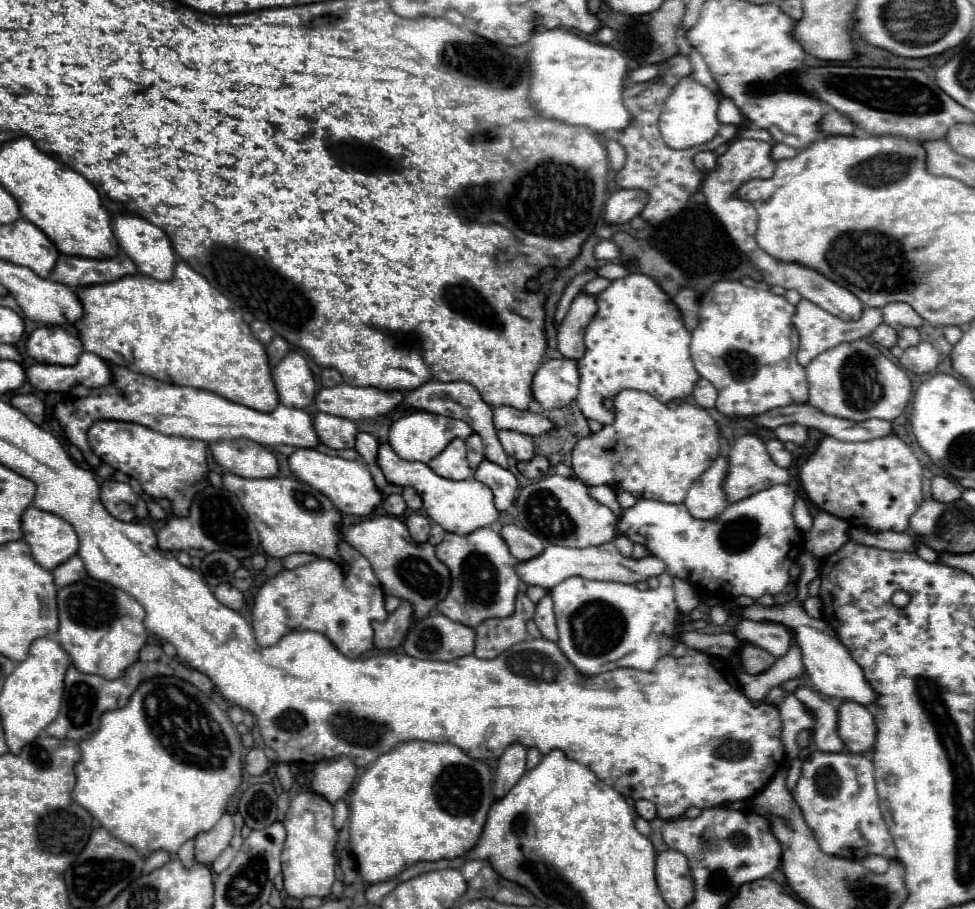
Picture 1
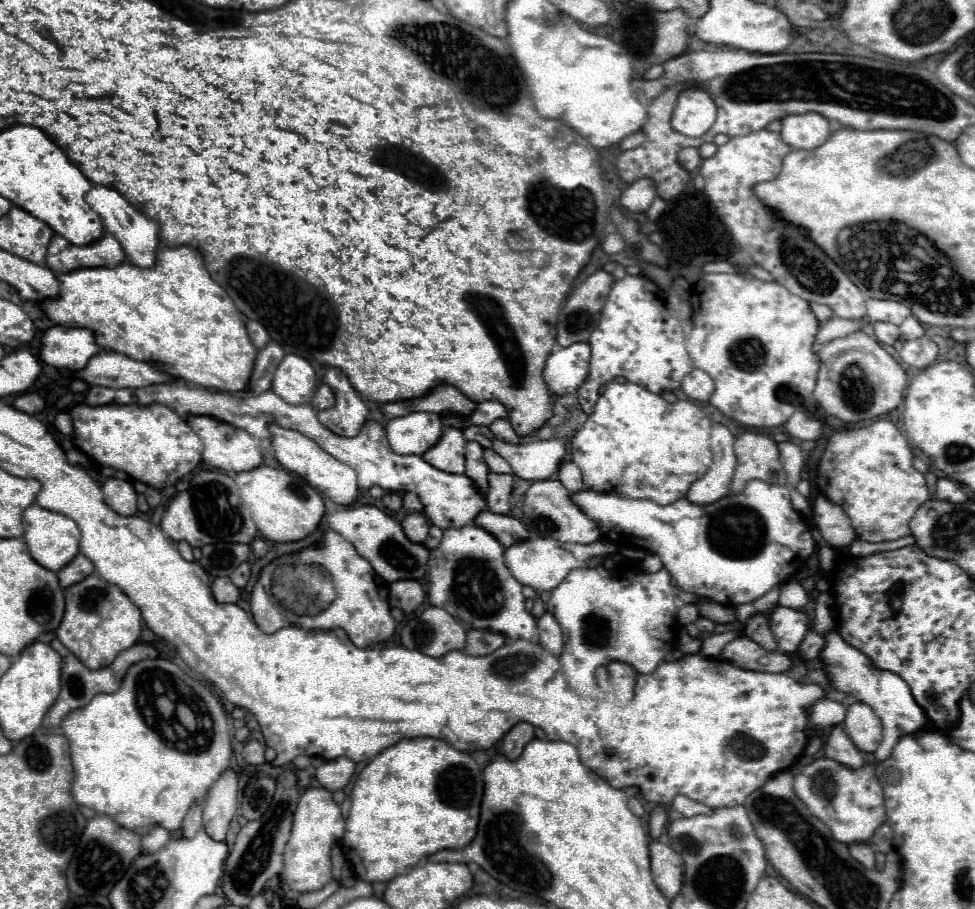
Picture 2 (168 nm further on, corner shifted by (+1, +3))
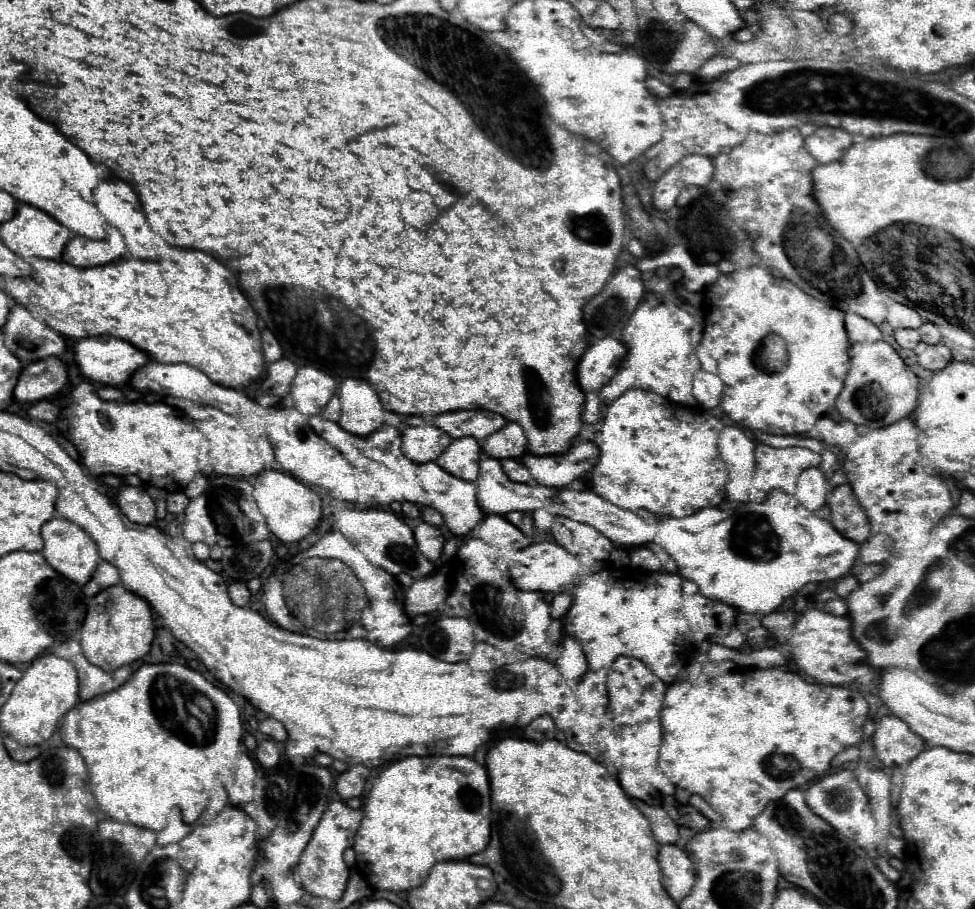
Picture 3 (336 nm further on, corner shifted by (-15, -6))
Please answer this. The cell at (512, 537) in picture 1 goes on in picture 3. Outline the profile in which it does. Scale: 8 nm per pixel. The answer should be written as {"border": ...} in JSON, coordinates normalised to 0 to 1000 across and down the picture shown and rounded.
{"border":[[[498,565],[494,576],[484,583],[484,590],[494,592],[498,598],[509,603],[539,603],[546,596],[531,579],[513,565]]]}

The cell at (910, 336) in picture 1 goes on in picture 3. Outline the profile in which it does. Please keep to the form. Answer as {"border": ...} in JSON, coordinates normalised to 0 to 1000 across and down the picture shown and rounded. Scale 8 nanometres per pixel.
{"border":[[[948,354],[948,356],[942,361],[942,365],[944,365],[944,374],[946,374],[948,378],[962,378],[962,376],[966,374],[964,361],[962,361],[960,356],[956,356],[956,354]]]}

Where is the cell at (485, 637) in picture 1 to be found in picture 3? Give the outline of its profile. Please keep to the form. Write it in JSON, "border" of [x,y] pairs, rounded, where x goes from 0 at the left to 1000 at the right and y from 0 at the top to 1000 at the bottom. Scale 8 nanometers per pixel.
{"border":[[[488,706],[486,717],[480,726],[480,733],[484,737],[494,737],[494,739],[505,739],[517,730],[519,730],[519,719],[515,719],[511,713],[498,706]]]}

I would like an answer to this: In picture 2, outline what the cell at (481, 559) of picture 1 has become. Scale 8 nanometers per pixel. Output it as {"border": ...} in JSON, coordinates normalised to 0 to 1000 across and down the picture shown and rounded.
{"border":[[[478,578],[472,582],[457,582],[453,597],[443,604],[439,617],[439,659],[445,668],[455,668],[478,692],[503,692],[519,696],[521,703],[552,705],[548,679],[537,672],[535,644],[523,633],[517,604],[507,589],[494,580]]]}

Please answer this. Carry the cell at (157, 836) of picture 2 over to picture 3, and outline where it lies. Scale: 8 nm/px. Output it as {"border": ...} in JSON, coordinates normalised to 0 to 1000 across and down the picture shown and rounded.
{"border":[[[178,891],[178,893],[174,895],[172,909],[162,915],[162,928],[164,928],[164,931],[170,931],[170,928],[185,926],[197,911],[199,911],[199,906],[191,906],[191,904],[185,900],[185,893]]]}

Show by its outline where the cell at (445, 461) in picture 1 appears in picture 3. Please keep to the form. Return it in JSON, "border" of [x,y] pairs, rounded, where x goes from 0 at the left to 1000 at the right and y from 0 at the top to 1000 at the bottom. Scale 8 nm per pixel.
{"border":[[[472,482],[464,484],[464,488],[455,495],[455,499],[449,502],[447,510],[470,526],[486,530],[490,526],[492,502],[494,488],[488,482]]]}

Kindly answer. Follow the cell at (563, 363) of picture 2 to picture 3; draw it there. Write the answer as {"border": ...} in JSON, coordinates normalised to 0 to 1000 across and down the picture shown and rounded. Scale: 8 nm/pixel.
{"border":[[[622,370],[619,374],[607,376],[591,403],[591,418],[597,429],[605,431],[624,422],[632,411],[632,405],[640,389],[642,383],[634,372]]]}

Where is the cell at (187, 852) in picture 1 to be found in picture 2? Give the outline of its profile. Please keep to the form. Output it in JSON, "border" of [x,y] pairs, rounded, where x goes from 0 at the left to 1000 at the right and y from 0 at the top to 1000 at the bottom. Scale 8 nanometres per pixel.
{"border":[[[199,886],[191,901],[189,901],[189,910],[187,910],[187,921],[189,923],[197,923],[197,919],[201,919],[201,914],[207,910],[207,888]]]}

